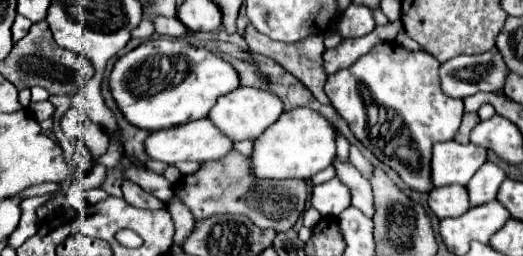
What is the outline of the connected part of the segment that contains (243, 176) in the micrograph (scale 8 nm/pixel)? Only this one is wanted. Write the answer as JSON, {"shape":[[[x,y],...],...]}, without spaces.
{"shape":[[[230,151],[220,161],[202,163],[196,173],[176,181],[174,195],[190,209],[194,221],[202,221],[212,215],[238,213],[250,217],[260,229],[288,231],[304,213],[308,181],[256,181],[256,177],[248,173],[248,157],[238,151]]]}

